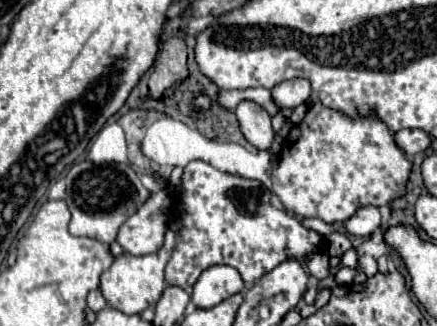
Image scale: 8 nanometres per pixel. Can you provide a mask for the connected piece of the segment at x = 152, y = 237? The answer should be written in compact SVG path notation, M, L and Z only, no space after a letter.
M167 191L151 195L123 225L117 235L125 253L147 255L157 253L163 247L169 209L173 209L173 199Z

